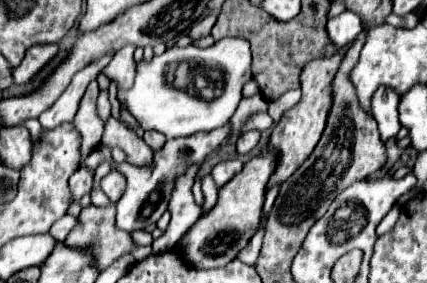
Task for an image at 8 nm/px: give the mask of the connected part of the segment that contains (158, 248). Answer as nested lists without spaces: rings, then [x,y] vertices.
[[[190,164],[188,170],[180,178],[176,178],[176,184],[168,202],[168,212],[172,216],[170,224],[164,236],[154,240],[152,244],[152,250],[156,254],[172,250],[174,244],[182,238],[182,234],[200,218],[200,206],[196,206],[192,198],[192,184],[198,170],[200,170],[200,164]]]

